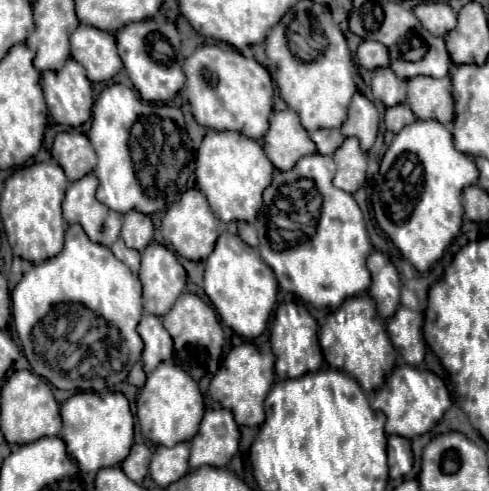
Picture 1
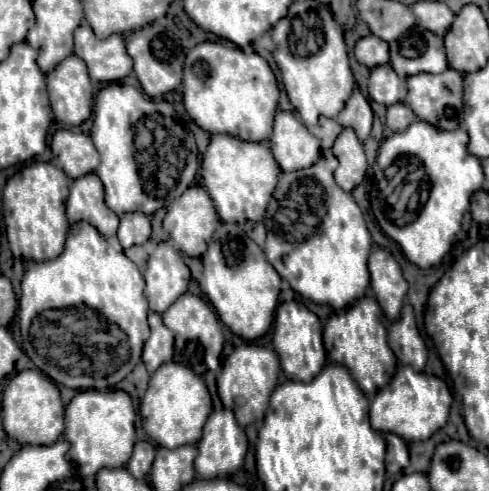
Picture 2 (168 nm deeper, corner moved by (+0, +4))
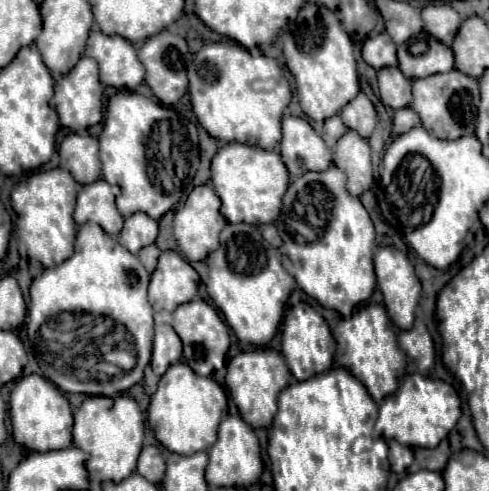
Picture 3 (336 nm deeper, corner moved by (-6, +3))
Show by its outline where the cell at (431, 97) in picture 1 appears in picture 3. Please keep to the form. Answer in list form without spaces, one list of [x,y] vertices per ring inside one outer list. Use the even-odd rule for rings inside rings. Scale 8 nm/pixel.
[[[430,75],[424,79],[414,79],[412,83],[412,109],[420,115],[422,127],[438,139],[454,139],[462,135],[462,129],[452,119],[448,111],[450,93],[444,85],[444,75]]]

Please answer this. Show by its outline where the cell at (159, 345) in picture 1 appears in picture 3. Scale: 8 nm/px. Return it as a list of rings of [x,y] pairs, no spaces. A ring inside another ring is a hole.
[[[158,323],[156,325],[156,337],[154,337],[154,349],[152,349],[152,369],[156,375],[164,375],[166,369],[176,363],[182,357],[182,341],[178,339],[172,325]]]

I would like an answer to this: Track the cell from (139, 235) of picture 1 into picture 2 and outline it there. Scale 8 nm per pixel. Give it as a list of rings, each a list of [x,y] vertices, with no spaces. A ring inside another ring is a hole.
[[[130,212],[120,218],[118,242],[124,250],[136,244],[144,244],[150,238],[150,216],[142,212]]]

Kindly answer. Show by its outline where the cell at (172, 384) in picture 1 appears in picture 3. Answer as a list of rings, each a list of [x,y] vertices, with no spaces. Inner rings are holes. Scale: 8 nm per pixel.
[[[174,363],[162,375],[156,393],[150,399],[148,423],[156,439],[174,453],[194,455],[196,451],[206,451],[216,439],[216,427],[226,409],[224,389],[210,377],[196,375],[188,365]]]

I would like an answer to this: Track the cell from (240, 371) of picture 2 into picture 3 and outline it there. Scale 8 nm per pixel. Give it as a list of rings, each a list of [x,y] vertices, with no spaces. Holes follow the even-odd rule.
[[[254,349],[238,353],[227,363],[226,385],[242,415],[242,419],[252,427],[270,427],[276,415],[276,397],[288,385],[290,369],[280,351],[276,349]]]

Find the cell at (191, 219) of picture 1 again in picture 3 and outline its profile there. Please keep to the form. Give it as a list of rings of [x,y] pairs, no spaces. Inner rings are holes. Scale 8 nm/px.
[[[212,185],[194,187],[186,199],[186,203],[174,215],[174,237],[178,241],[180,251],[188,261],[202,261],[208,257],[214,247],[218,247],[218,235],[226,227],[226,219],[220,213],[220,199],[214,195]]]

